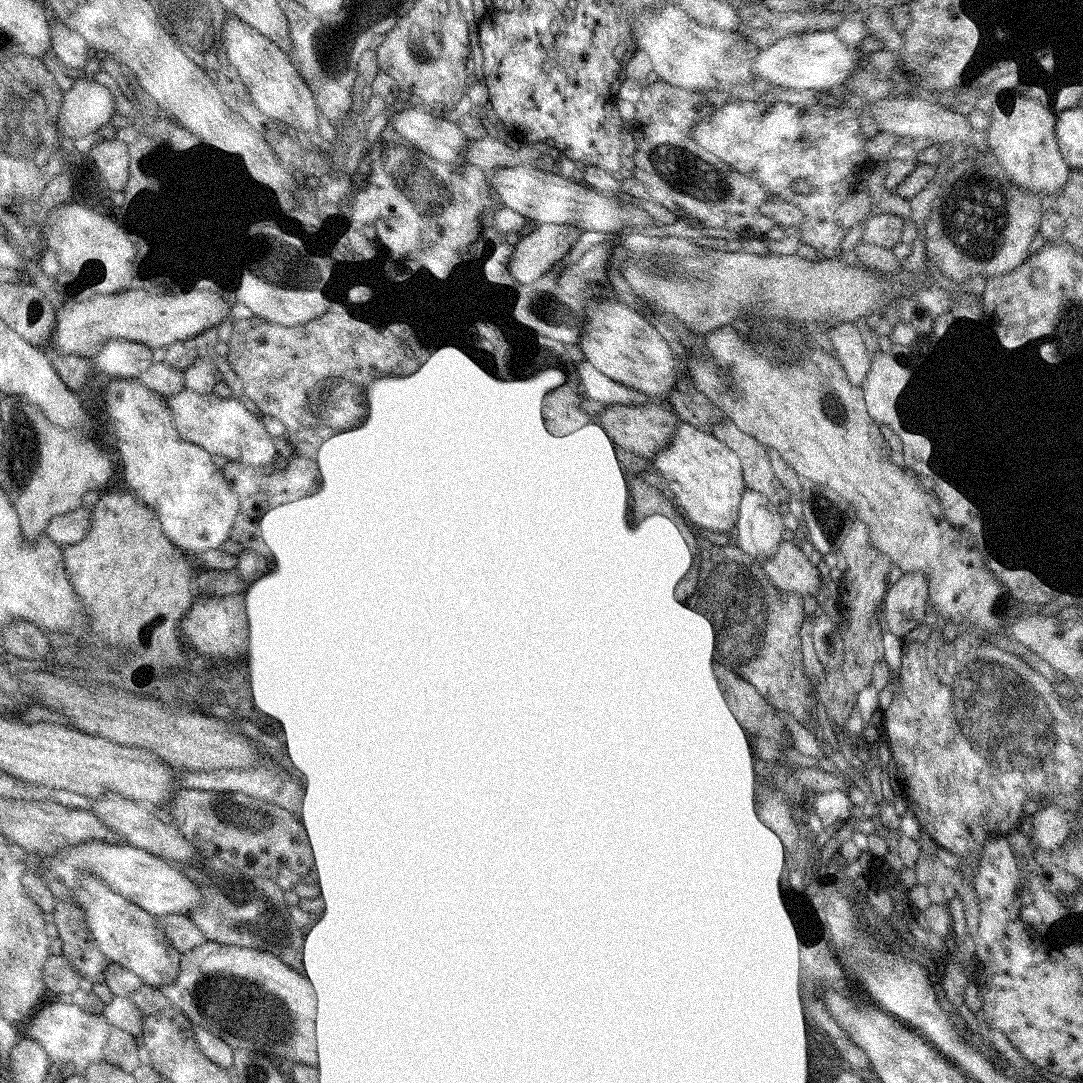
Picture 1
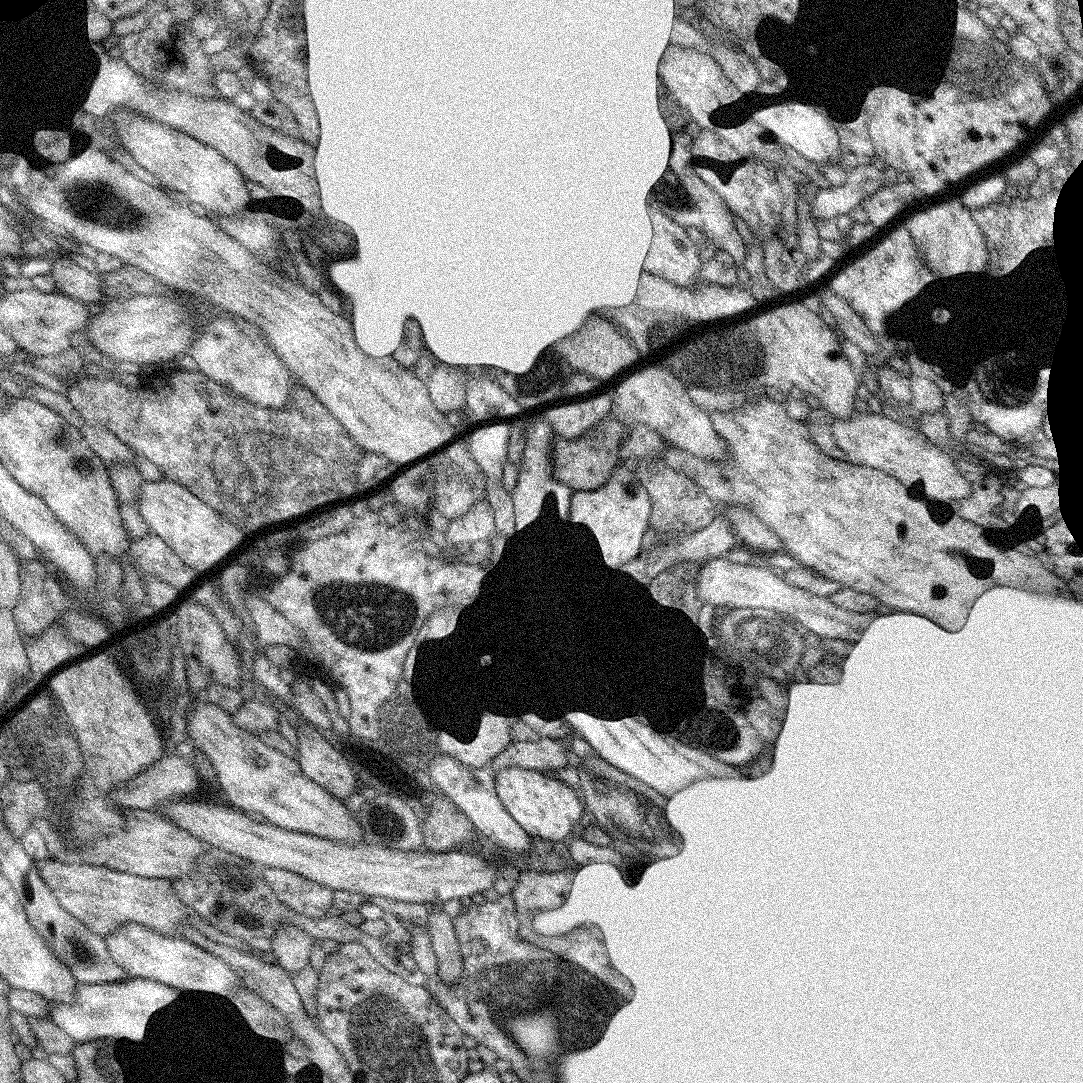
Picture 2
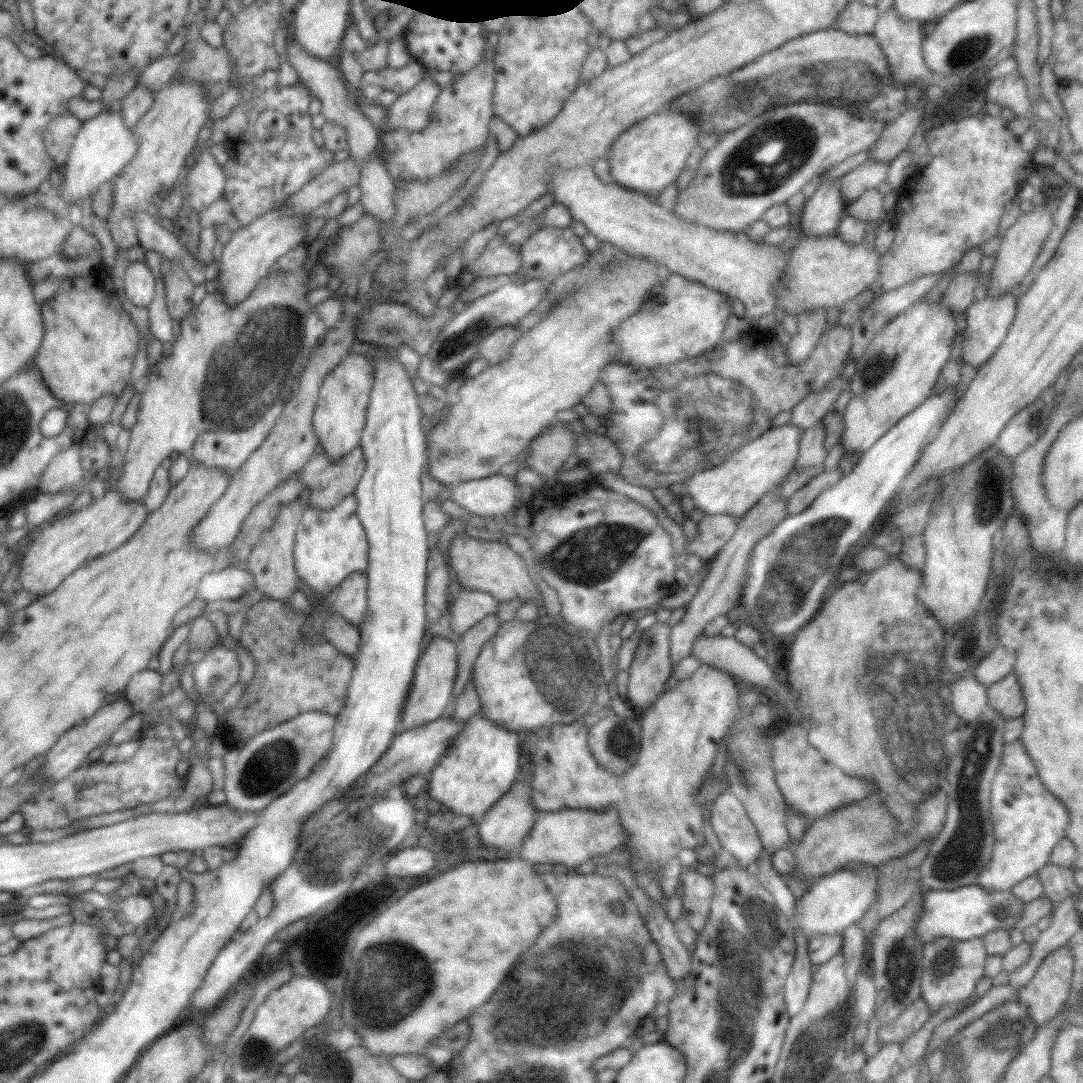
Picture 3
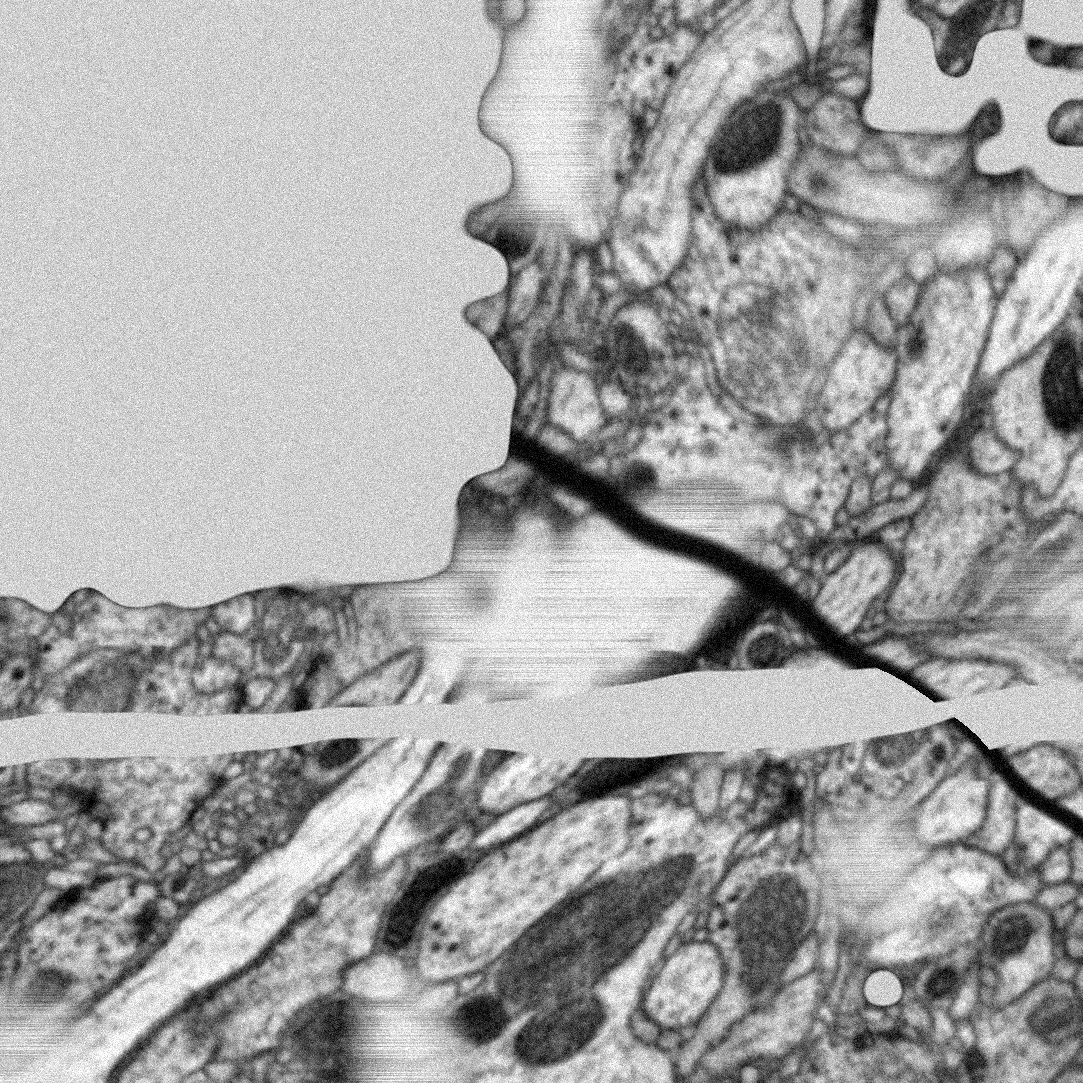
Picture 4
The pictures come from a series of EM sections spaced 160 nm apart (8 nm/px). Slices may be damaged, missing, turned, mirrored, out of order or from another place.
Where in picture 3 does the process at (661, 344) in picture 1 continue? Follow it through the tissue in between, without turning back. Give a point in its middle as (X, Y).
(340, 406)

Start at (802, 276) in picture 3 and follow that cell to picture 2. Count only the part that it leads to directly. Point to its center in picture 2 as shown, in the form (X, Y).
(38, 322)

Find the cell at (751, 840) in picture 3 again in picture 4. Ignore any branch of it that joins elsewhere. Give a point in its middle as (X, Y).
(852, 755)

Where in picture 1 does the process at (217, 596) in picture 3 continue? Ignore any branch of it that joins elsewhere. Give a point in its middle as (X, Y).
(761, 528)

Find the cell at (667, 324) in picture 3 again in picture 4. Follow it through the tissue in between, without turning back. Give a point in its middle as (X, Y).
(744, 173)

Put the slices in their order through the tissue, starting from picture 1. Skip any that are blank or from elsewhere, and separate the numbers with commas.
1, 4, 2, 3

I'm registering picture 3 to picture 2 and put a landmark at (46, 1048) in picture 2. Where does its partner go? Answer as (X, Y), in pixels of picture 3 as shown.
(1003, 944)

